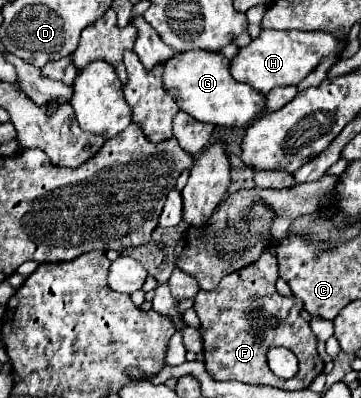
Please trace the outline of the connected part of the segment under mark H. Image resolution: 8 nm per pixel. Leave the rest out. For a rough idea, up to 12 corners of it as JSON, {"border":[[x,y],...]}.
{"border":[[266,29],[230,59],[230,73],[266,95],[298,85],[338,39]]}

